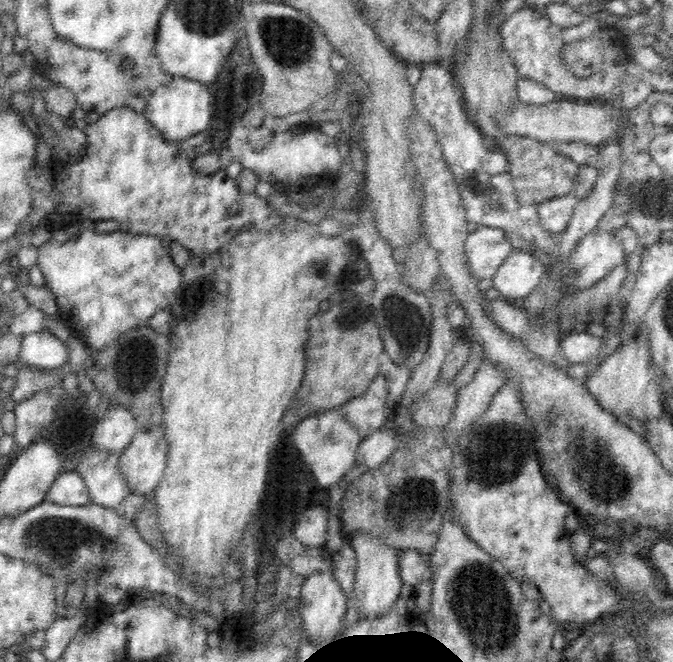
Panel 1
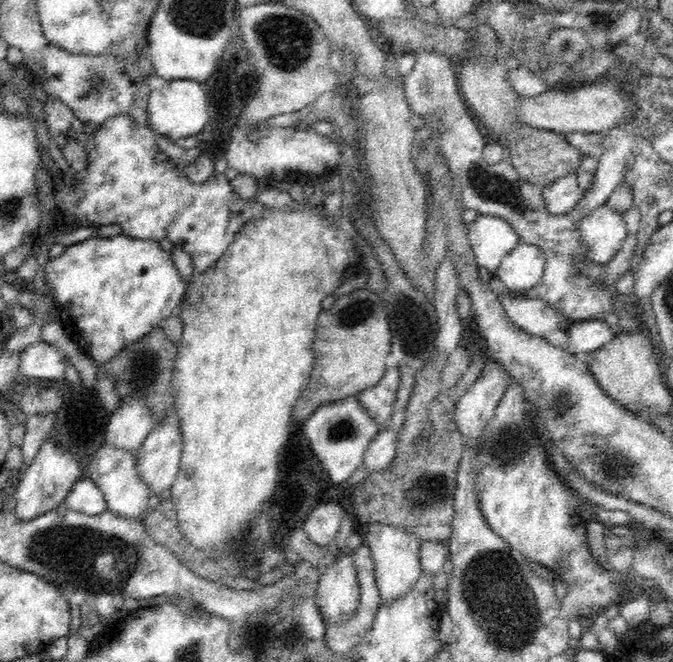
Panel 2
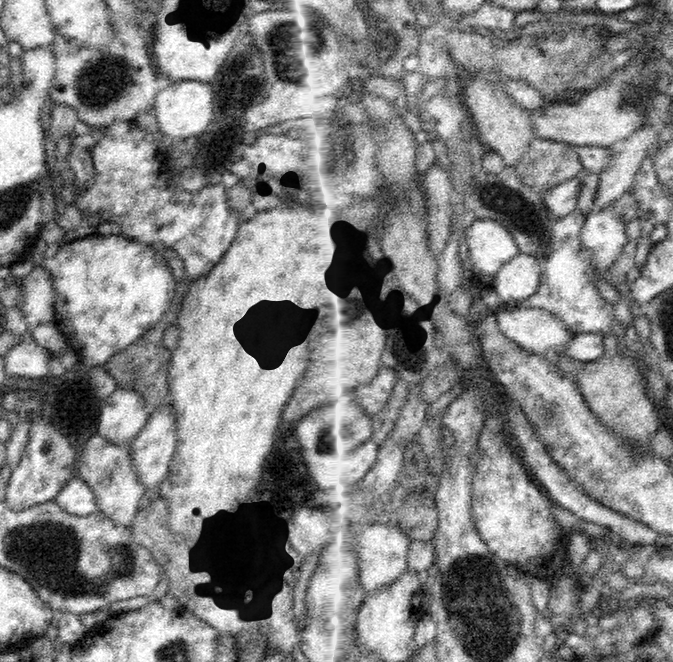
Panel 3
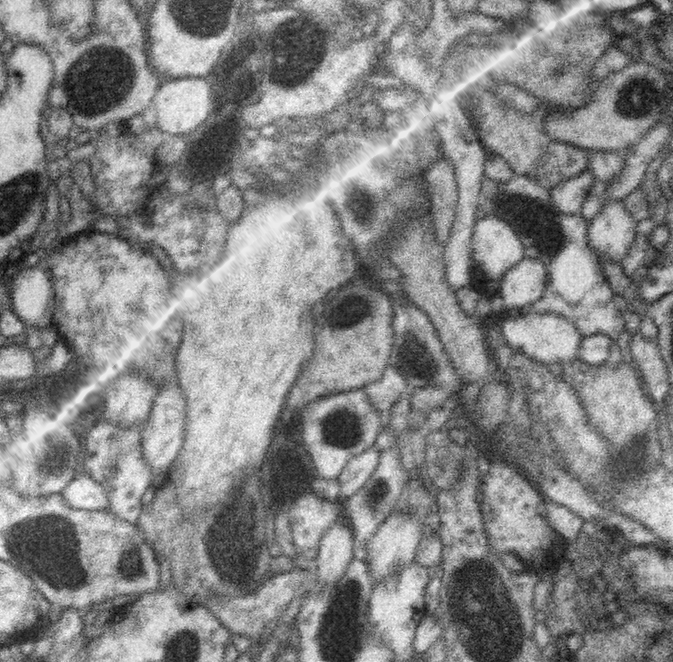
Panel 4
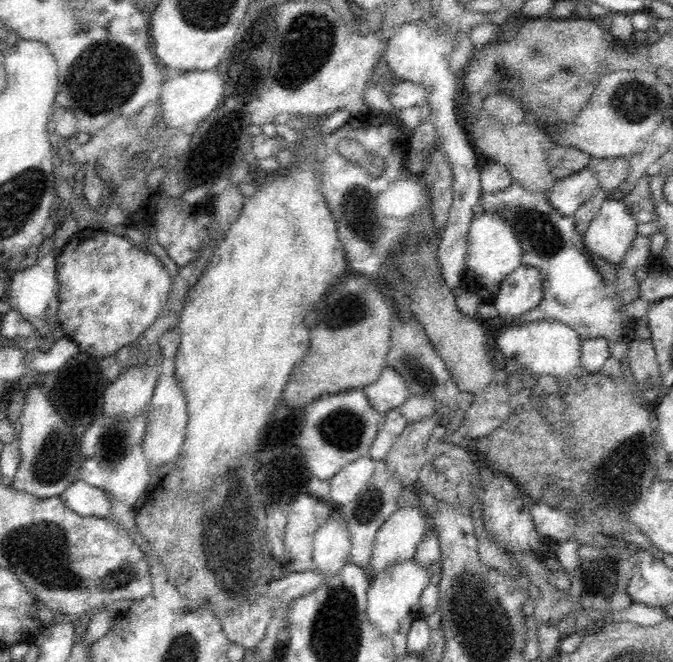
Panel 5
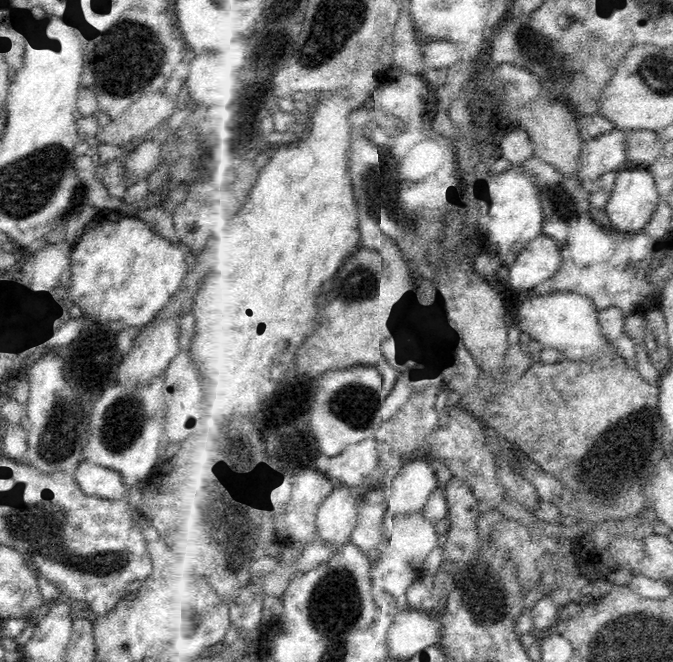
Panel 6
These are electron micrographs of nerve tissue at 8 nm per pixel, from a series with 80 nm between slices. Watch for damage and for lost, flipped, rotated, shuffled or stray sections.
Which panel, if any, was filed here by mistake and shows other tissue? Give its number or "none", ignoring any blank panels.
none

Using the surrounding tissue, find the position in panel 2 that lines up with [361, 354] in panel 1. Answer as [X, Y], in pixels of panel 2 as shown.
[368, 349]

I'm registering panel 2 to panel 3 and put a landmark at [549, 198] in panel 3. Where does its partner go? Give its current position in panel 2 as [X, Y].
[550, 190]

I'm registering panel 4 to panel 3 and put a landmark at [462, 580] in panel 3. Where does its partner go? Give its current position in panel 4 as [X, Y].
[466, 582]

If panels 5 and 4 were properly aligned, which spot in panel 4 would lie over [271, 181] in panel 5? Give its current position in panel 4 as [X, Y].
[267, 185]

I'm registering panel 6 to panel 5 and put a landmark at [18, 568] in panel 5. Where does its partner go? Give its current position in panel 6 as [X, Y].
[21, 543]

